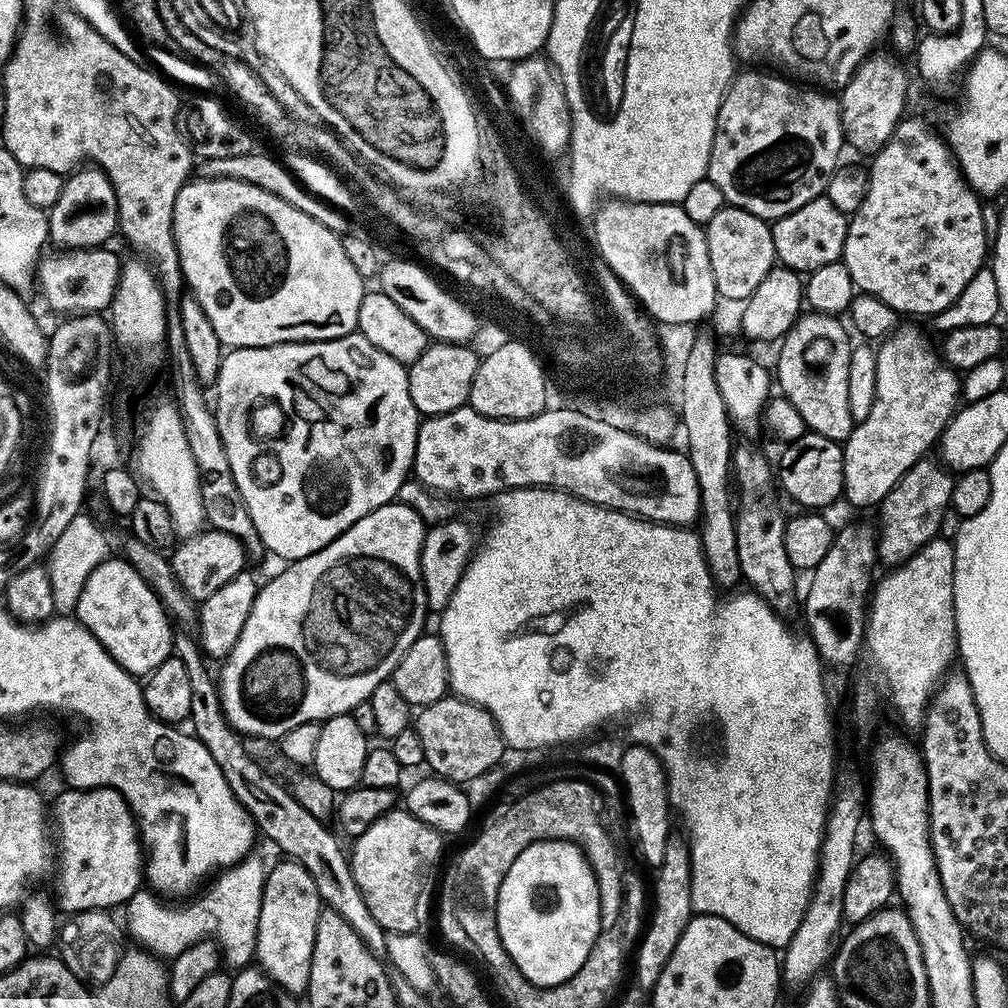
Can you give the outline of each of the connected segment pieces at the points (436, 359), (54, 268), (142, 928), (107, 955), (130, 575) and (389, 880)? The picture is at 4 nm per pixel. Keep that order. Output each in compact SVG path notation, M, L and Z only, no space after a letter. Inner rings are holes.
M429 343L422 355L412 364L407 365L410 398L414 406L425 417L440 416L443 412L452 412L455 408L465 407L472 394L472 383L476 377L476 371L480 369L480 361L481 357L476 356L475 350L468 344Z
M101 246L83 250L60 250L55 253L57 256L45 255L38 264L38 288L40 284L40 292L44 295L45 302L54 311L61 312L59 315L64 318L103 313L111 305L114 298L116 282L120 279L122 267L121 257L116 257L110 249L111 247Z
M249 854L233 868L224 869L203 889L204 893L193 895L187 902L162 902L151 890L135 892L123 909L127 935L131 939L133 936L143 951L151 952L157 958L175 958L192 944L211 940L219 945L225 965L233 964L236 970L251 965L265 875L266 864L256 854Z
M95 908L78 912L67 917L68 920L58 928L58 959L71 970L79 980L89 986L99 986L114 978L118 962L126 951L126 932L121 921L115 920L111 911Z
M123 558L104 560L93 570L90 578L86 578L86 586L82 586L82 594L76 603L74 616L86 626L86 630L90 630L90 634L94 634L94 638L98 638L98 642L102 642L105 650L134 677L149 677L158 666L162 666L173 655L174 628L170 623L168 613L164 611L164 605L160 603L151 586L140 577L138 570L134 570L134 566L130 566L128 561Z
M407 810L387 812L370 830L355 837L353 848L350 848L350 863L354 882L358 882L358 890L362 890L362 898L366 898L366 906L370 906L370 914L374 914L374 922L382 926L385 932L406 934L415 933L420 924L420 895L424 892L424 875L432 868L432 863L440 856L444 848L445 837L426 822L414 818Z

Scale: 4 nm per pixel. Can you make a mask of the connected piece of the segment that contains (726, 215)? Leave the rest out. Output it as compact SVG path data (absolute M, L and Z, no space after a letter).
M725 206L718 210L704 228L706 250L710 254L710 270L714 274L716 294L721 301L743 302L758 290L758 282L777 263L774 238L769 221L741 208Z

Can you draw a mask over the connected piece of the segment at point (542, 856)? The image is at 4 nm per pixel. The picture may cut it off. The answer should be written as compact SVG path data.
M539 840L526 846L526 850L514 858L514 866L510 866L510 874L502 878L502 890L498 890L496 917L505 956L513 969L523 979L525 976L536 990L553 988L574 978L601 934L600 907L602 901L596 875L578 844L568 840Z

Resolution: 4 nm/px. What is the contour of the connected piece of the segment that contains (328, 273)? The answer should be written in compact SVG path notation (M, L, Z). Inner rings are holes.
M207 178L208 180L196 180L183 184L178 198L174 202L174 242L180 255L180 265L184 275L184 283L192 292L191 295L200 304L200 309L210 318L210 326L214 326L214 334L218 334L221 345L225 349L234 348L265 348L275 344L296 344L300 340L337 340L343 336L357 331L358 310L362 306L362 298L366 291L365 277L354 270L354 262L346 258L341 237L322 226L322 222L314 222L310 214L302 214L290 202L282 202L274 194L262 190L253 184L247 184L245 180L229 180L227 178Z

